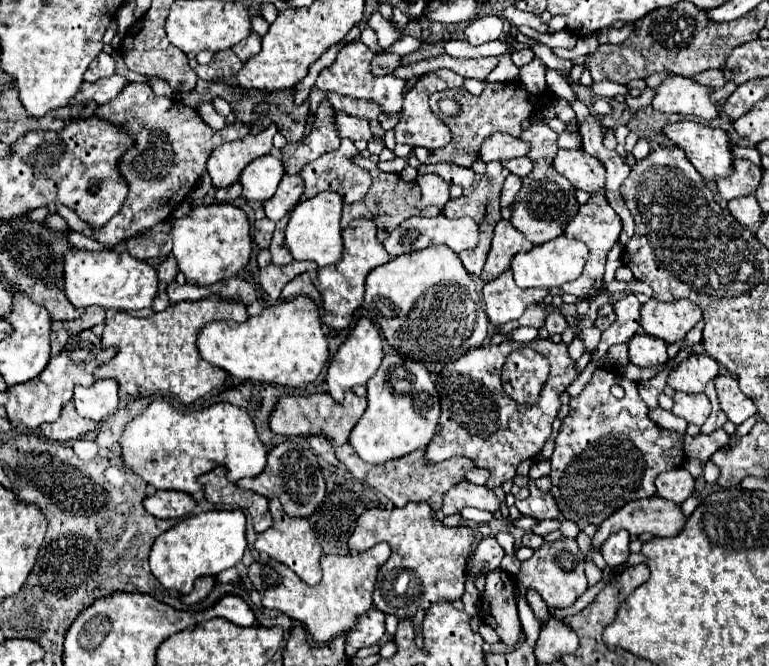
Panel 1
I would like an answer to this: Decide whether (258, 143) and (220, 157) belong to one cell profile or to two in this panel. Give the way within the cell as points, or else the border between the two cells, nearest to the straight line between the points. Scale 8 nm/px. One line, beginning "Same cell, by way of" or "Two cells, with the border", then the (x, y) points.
Same cell, by way of (229, 160)

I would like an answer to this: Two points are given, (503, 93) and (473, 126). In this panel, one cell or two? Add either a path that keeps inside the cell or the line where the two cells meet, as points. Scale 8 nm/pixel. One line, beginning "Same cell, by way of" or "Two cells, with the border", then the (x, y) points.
Same cell, by way of (489, 111)

